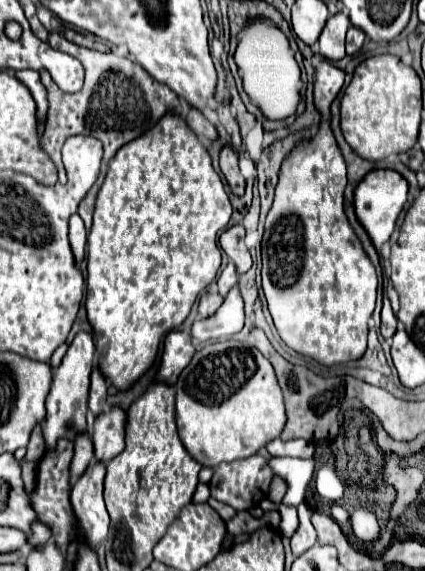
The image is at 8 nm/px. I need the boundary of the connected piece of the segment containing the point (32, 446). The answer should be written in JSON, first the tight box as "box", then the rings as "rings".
{"box":[24,427,46,461],"rings":[[[34,427],[32,435],[30,435],[30,443],[27,445],[27,452],[24,457],[27,461],[38,461],[46,452],[46,445],[42,439],[42,427]]]}

